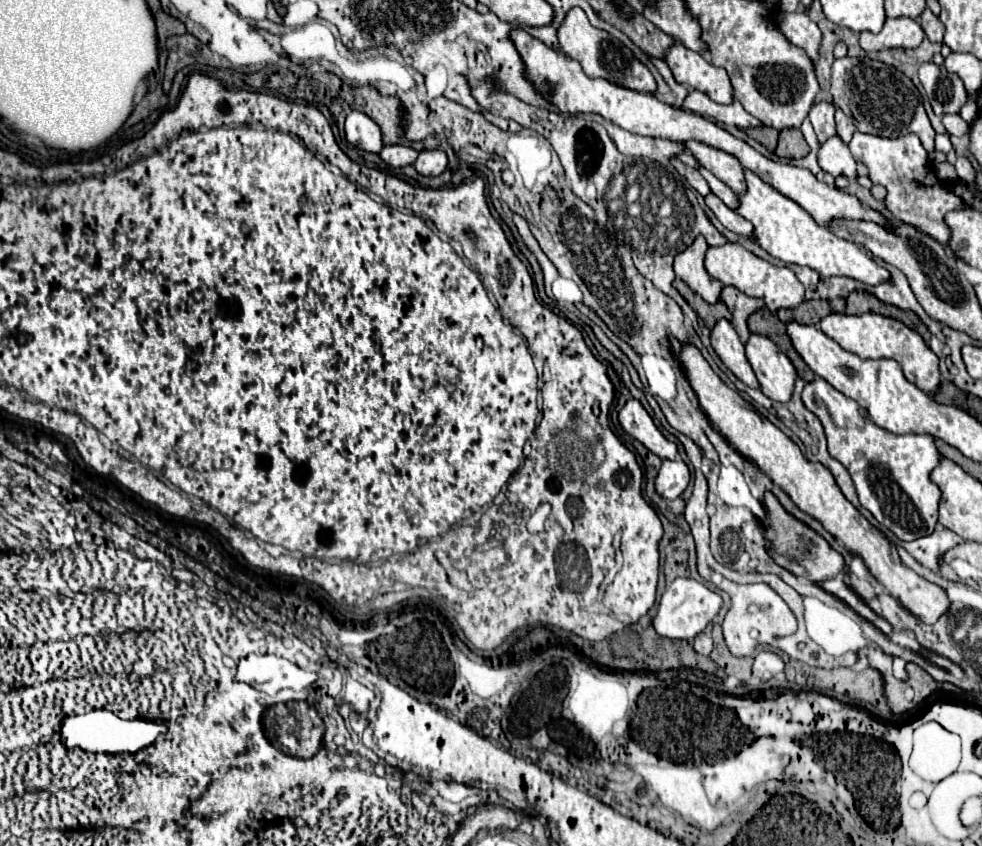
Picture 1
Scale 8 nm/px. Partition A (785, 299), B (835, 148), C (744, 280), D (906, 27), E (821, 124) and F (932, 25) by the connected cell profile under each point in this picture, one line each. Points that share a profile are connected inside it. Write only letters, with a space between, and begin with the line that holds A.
A C
B
D
E
F

